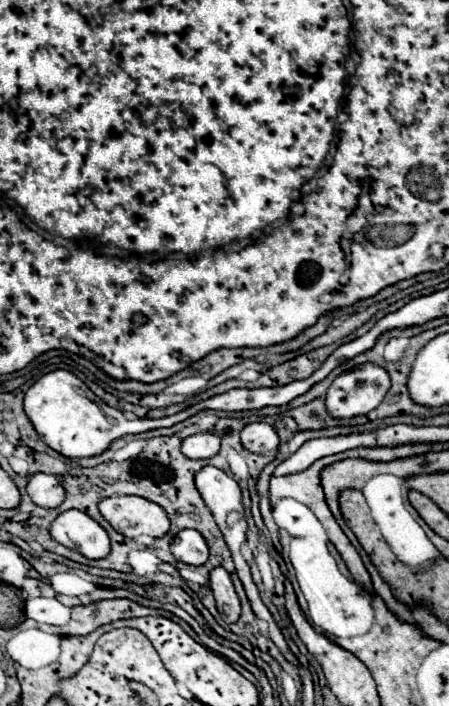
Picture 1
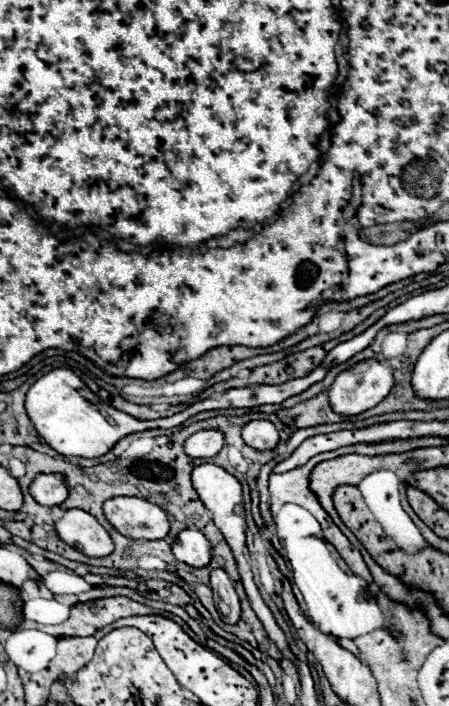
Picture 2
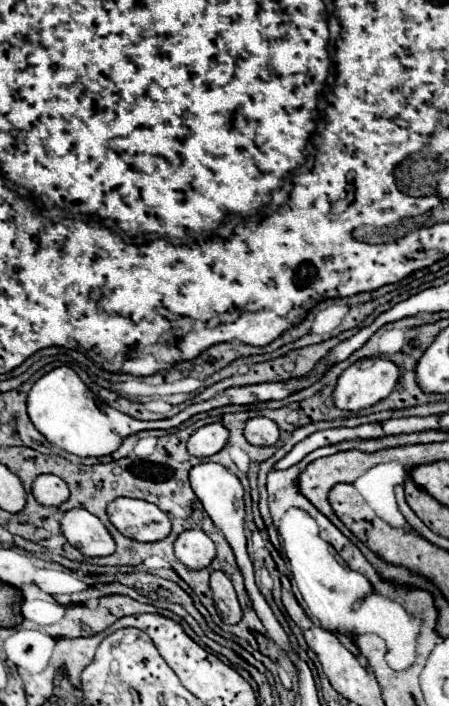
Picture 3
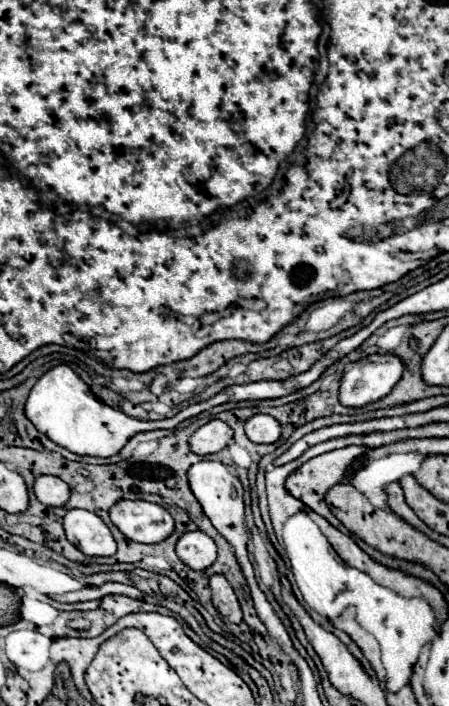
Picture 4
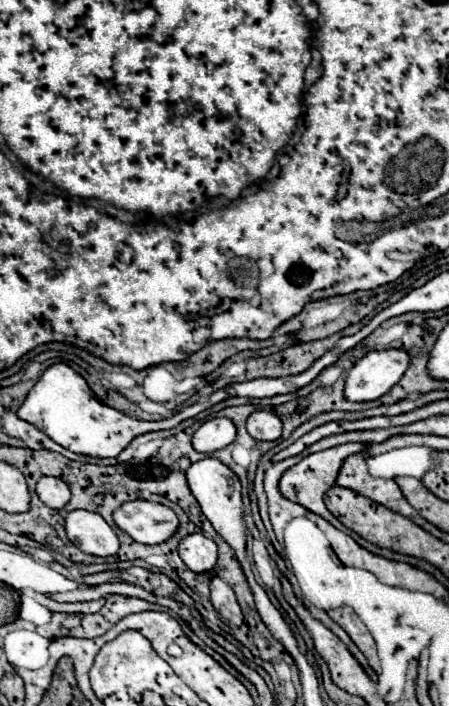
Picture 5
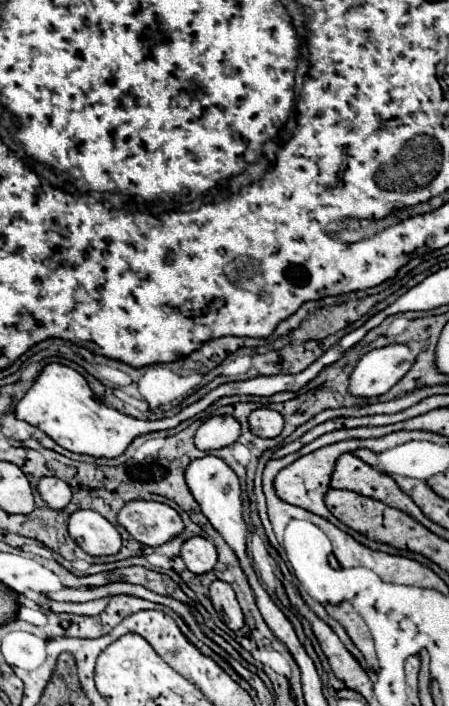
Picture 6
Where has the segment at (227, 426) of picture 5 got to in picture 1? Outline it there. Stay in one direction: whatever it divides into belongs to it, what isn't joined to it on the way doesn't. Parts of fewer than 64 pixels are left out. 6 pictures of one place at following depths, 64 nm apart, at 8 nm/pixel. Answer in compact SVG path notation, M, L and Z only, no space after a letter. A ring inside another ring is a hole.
M202 432L202 434L194 434L182 440L182 454L190 460L206 460L212 458L214 454L218 454L220 450L220 438L212 432Z

